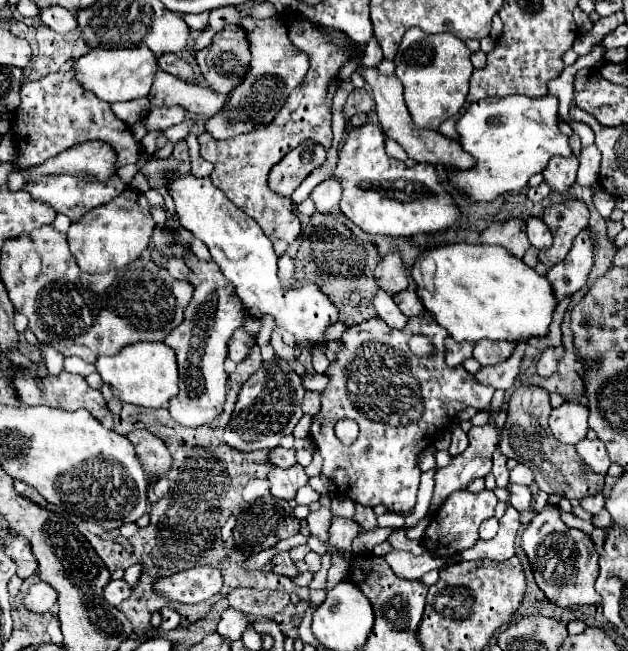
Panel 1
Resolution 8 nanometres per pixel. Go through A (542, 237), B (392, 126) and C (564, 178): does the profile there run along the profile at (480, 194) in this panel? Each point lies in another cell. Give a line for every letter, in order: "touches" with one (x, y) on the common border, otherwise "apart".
A: apart
B: touches (469, 155)
C: touches (555, 156)

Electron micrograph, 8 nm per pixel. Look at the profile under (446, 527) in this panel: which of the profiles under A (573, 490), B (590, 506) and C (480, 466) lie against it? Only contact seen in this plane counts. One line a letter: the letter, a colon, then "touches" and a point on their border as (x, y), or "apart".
A: apart
B: apart
C: touches (451, 493)

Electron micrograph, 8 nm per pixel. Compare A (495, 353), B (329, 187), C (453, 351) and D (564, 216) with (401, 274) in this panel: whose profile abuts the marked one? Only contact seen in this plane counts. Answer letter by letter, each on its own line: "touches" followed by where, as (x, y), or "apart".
A: apart
B: apart
C: apart
D: apart

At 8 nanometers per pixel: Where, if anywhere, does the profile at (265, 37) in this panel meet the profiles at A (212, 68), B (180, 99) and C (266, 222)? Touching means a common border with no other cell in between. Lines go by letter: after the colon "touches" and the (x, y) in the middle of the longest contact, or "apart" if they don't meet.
A: touches (249, 58)
B: touches (220, 109)
C: touches (285, 98)

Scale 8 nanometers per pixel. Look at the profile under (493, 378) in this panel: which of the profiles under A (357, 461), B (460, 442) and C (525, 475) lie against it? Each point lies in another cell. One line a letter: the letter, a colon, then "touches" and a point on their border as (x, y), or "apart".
A: touches (483, 383)
B: apart
C: apart

